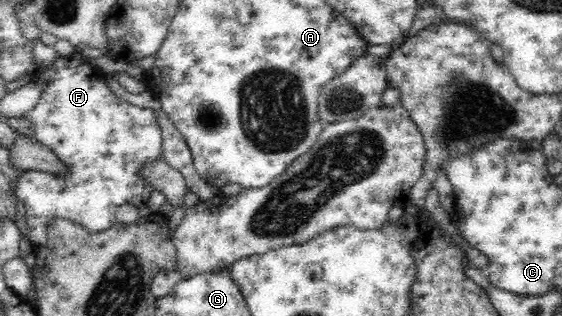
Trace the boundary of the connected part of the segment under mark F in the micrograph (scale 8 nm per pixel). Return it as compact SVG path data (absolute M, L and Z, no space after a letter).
M71 52L68 54L62 54L58 58L57 62L46 69L39 67L39 71L32 74L32 82L42 81L45 84L45 90L42 99L38 102L38 105L34 106L30 112L26 112L22 117L28 119L32 123L32 130L34 136L44 145L46 145L58 159L66 165L68 169L68 174L66 176L54 176L53 174L48 174L47 172L36 172L36 171L24 171L24 174L18 178L16 186L16 196L18 200L24 205L26 222L28 224L29 240L35 245L44 246L47 241L47 227L48 224L54 220L54 218L65 218L66 220L71 220L72 222L82 225L89 232L104 232L115 223L115 212L118 206L122 204L133 204L134 206L140 206L147 204L148 198L150 196L150 189L147 184L143 181L143 178L139 175L139 170L148 161L162 161L162 131L160 125L155 119L152 109L140 108L136 105L128 104L124 100L115 96L108 88L104 72L95 68L91 65L90 61L86 61L86 58L82 57L79 53Z

